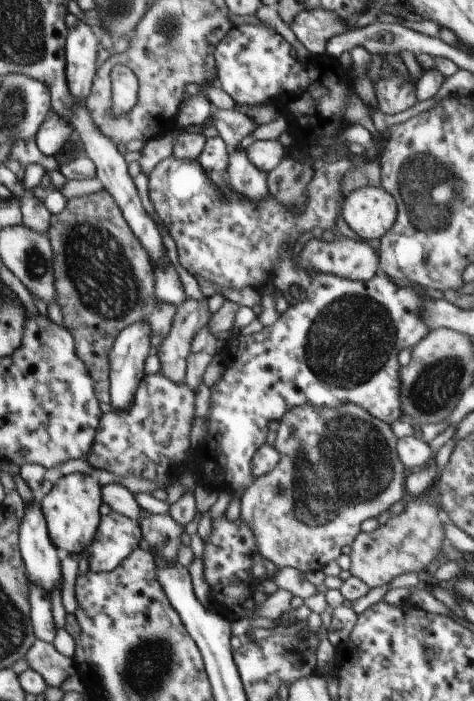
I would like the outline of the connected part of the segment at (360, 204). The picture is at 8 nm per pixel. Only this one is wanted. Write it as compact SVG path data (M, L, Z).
M365 186L343 200L342 217L364 240L382 238L396 222L396 200L381 186Z

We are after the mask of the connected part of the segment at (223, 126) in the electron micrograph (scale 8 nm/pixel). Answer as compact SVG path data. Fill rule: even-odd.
M220 109L212 112L214 128L218 130L220 138L227 144L229 152L232 152L240 144L243 138L250 136L260 124L257 124L247 114L240 111Z

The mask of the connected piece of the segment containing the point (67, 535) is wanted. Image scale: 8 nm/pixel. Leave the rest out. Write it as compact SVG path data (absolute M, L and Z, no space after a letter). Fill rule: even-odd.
M85 473L63 475L47 495L40 496L40 501L53 543L62 548L64 554L86 553L96 538L101 521L100 506L103 500L97 478Z

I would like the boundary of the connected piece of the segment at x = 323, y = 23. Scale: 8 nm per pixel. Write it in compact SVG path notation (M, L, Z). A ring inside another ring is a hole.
M320 8L312 11L301 10L289 27L306 50L317 56L326 55L326 44L332 36L340 36L352 30L346 19Z

